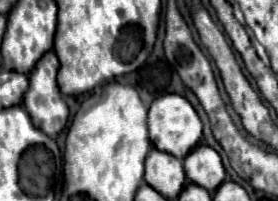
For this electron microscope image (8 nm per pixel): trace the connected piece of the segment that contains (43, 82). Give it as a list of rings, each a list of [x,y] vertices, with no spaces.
[[[48,51],[38,61],[38,67],[34,67],[34,71],[28,75],[30,91],[24,99],[24,107],[30,113],[32,123],[36,119],[36,127],[50,137],[56,137],[70,117],[68,105],[62,99],[62,93],[56,83],[58,69],[60,61],[56,53]]]

